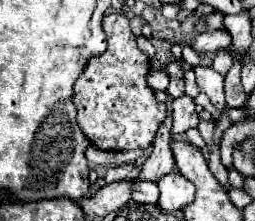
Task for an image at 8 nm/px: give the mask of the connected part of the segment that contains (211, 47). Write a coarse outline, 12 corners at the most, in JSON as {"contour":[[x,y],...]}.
{"contour":[[207,31],[191,41],[195,53],[219,51],[231,45],[229,31]]}

